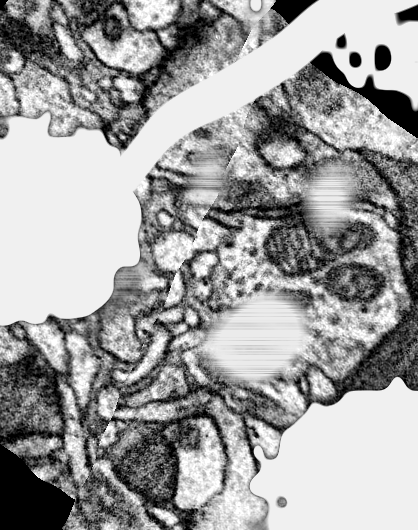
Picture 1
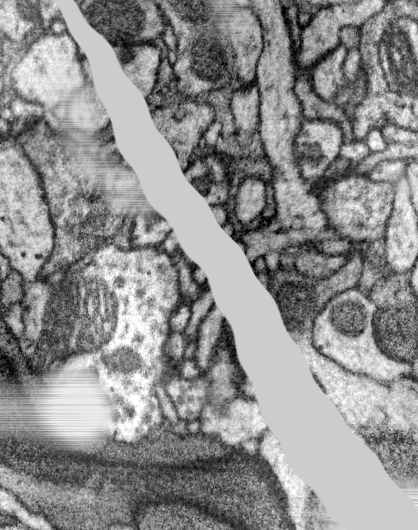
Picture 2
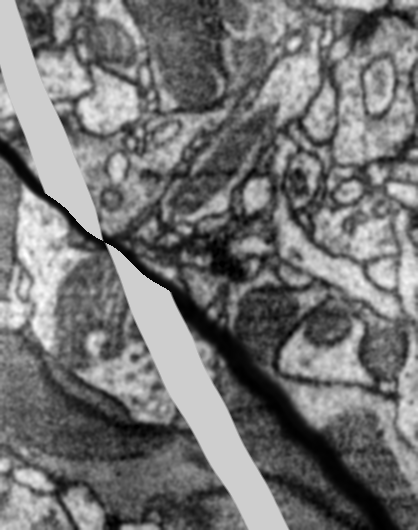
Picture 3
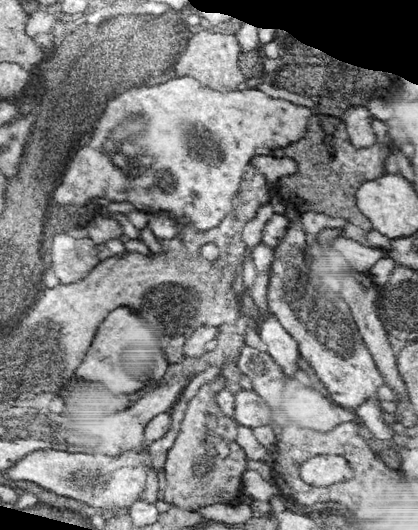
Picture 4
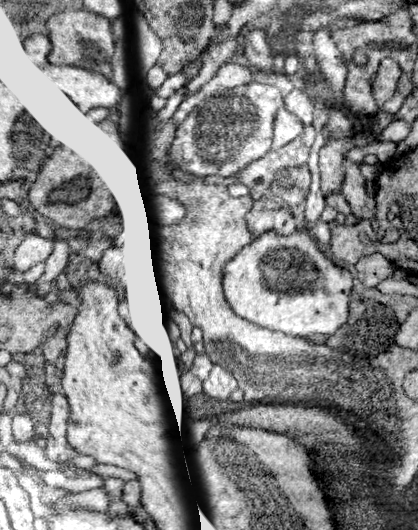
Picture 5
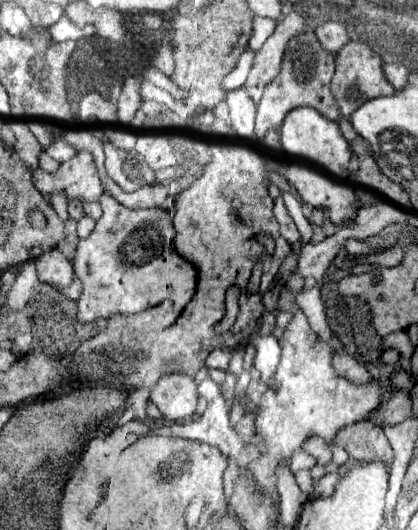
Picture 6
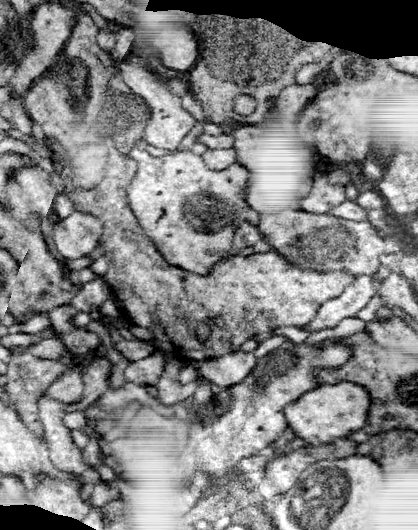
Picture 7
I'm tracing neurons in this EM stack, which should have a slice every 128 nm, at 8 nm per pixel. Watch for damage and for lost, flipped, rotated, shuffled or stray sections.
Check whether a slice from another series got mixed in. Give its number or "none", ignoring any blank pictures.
none

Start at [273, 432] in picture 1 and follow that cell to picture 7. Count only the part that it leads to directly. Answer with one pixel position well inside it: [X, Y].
[76, 235]

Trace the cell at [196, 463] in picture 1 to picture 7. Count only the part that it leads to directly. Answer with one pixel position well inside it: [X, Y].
[190, 212]

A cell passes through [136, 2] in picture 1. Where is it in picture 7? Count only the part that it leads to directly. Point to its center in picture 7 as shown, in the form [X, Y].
[334, 505]

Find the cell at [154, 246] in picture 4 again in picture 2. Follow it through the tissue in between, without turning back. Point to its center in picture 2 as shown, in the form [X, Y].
[298, 223]

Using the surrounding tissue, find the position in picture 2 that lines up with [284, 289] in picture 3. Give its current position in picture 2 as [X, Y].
[302, 269]

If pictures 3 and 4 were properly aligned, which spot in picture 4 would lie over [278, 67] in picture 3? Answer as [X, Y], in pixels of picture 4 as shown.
[387, 372]

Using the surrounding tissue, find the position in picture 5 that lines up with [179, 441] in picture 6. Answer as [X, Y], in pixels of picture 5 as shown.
[214, 419]

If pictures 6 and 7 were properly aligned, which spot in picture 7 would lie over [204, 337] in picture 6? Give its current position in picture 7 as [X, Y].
[125, 269]

